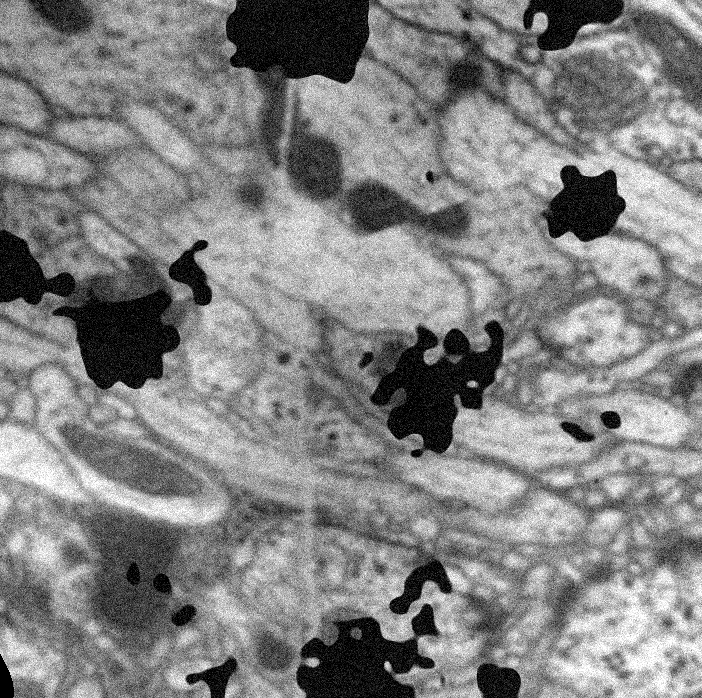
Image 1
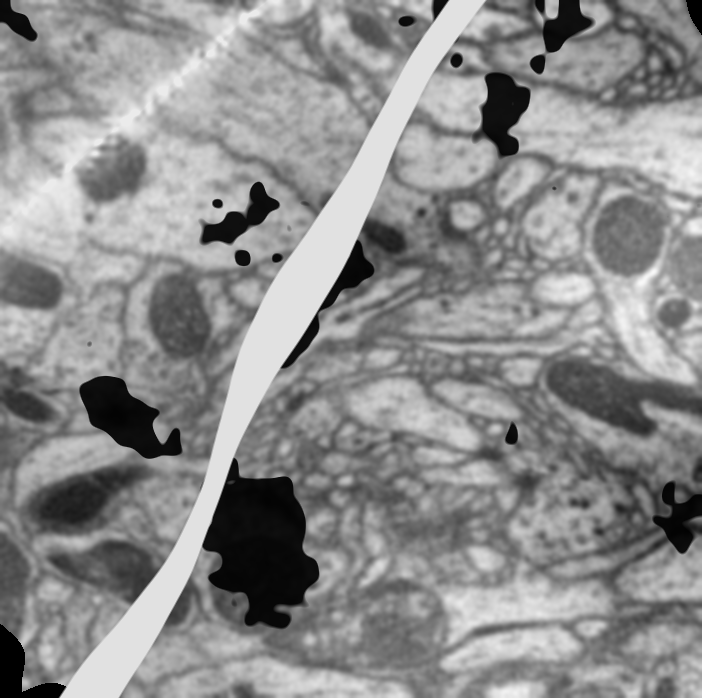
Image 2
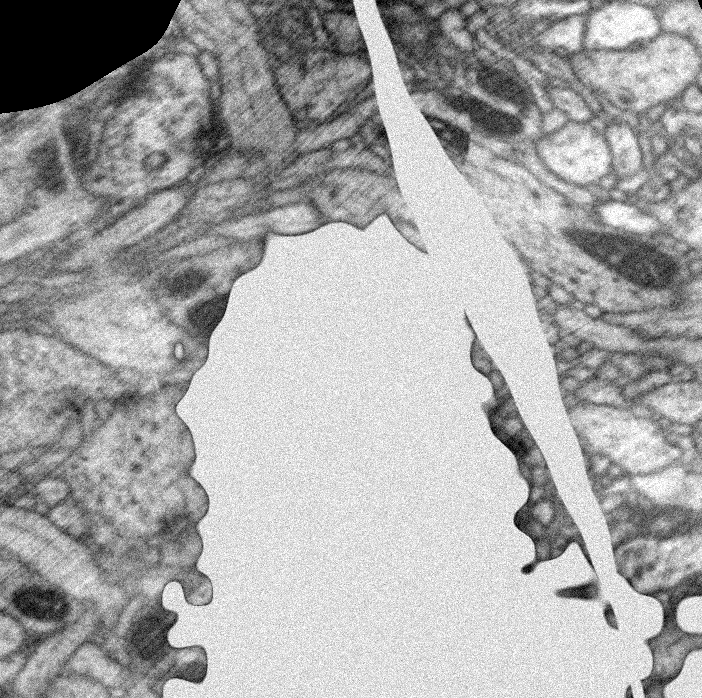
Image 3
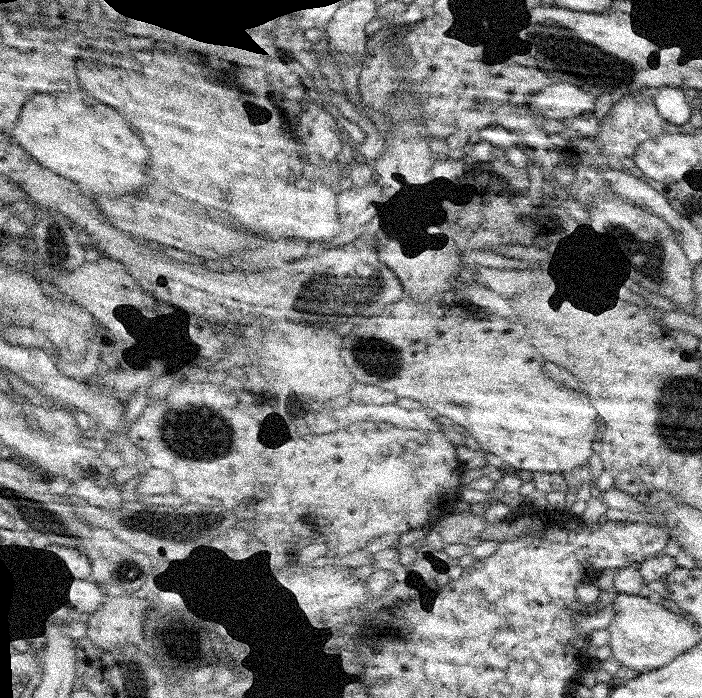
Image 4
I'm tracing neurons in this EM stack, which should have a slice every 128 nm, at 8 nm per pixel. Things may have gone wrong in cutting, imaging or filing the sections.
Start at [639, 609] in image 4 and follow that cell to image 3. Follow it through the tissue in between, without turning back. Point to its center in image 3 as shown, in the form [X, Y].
[638, 442]

